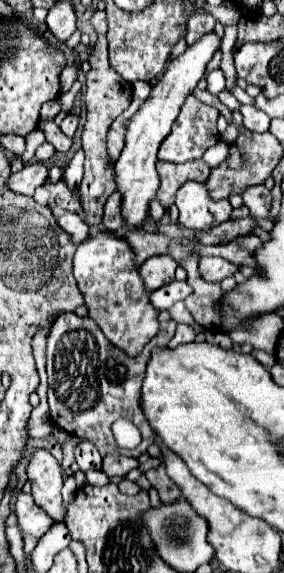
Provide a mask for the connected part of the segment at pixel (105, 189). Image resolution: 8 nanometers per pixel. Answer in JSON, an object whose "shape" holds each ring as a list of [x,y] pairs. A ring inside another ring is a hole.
{"shape":[[[98,36],[94,50],[90,54],[90,72],[86,74],[86,124],[82,130],[82,146],[86,152],[84,160],[84,178],[78,188],[82,210],[86,212],[86,224],[98,226],[102,222],[104,202],[114,192],[114,170],[108,170],[108,154],[106,154],[106,130],[112,120],[120,116],[132,98],[132,84],[126,82],[108,62],[108,50],[104,44],[104,36]]]}

